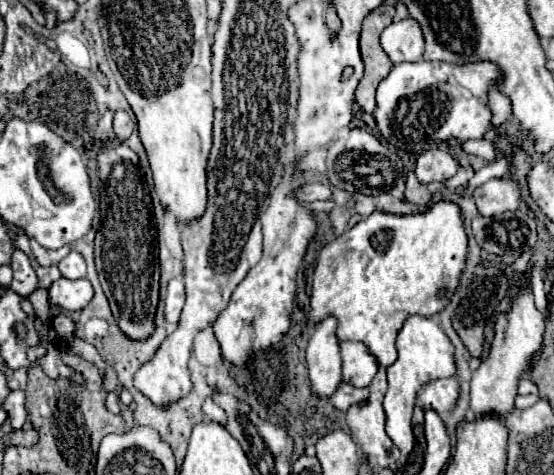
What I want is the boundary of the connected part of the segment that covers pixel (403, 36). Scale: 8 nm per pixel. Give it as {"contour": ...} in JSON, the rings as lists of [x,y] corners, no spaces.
{"contour":[[[408,17],[386,27],[380,45],[394,65],[402,61],[420,61],[424,53],[424,35],[420,25]]]}

